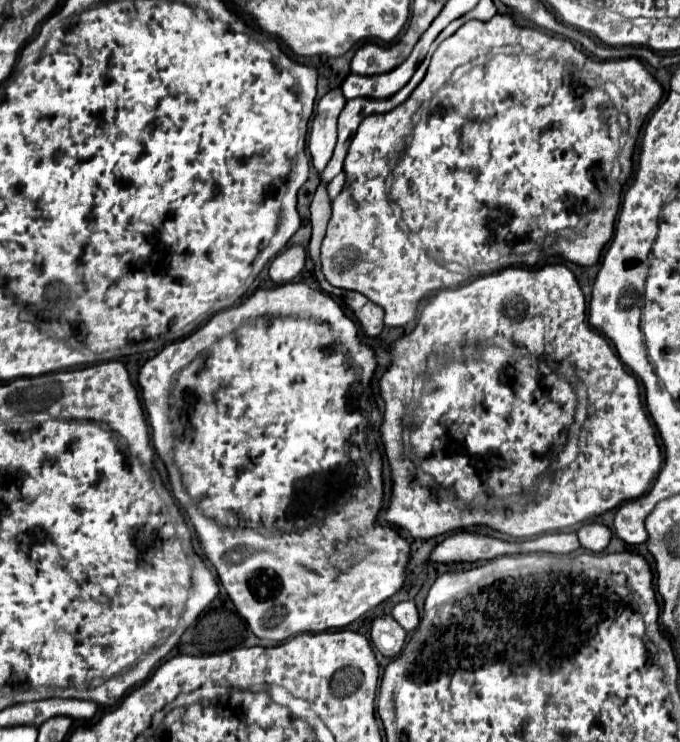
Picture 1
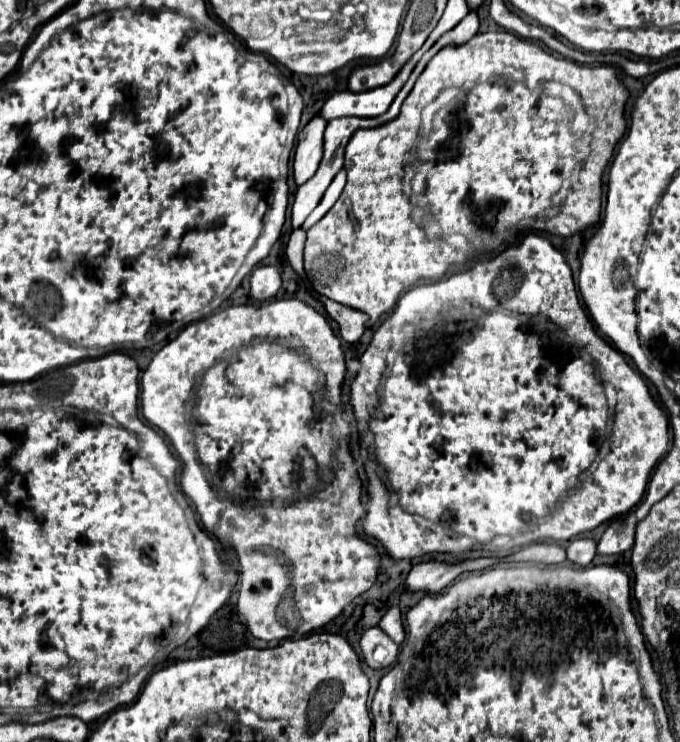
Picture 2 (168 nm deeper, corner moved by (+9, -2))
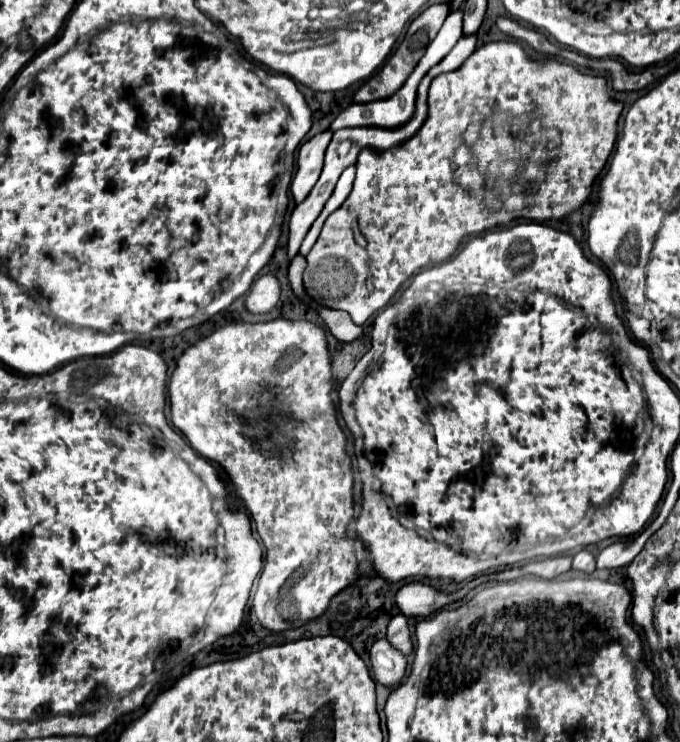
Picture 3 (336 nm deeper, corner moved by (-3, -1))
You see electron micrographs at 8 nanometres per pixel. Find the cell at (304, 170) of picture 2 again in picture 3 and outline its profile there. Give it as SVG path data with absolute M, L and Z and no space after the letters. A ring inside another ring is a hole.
M322 131L316 137L312 137L310 141L306 141L300 147L298 153L298 169L296 175L292 179L292 195L296 199L296 203L304 201L306 195L312 191L312 187L316 185L320 173L322 173L322 165L324 165L324 153L328 147L328 141L332 139L332 131Z

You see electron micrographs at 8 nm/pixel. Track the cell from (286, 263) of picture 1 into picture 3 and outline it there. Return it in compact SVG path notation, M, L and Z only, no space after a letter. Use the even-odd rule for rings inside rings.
M262 275L250 287L246 307L252 313L268 313L280 299L280 281L274 275Z

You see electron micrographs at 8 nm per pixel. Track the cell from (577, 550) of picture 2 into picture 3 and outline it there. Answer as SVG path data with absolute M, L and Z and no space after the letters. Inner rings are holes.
M582 549L574 555L574 561L572 561L572 567L578 569L578 571L584 571L584 573L592 573L596 569L596 559L590 551Z

